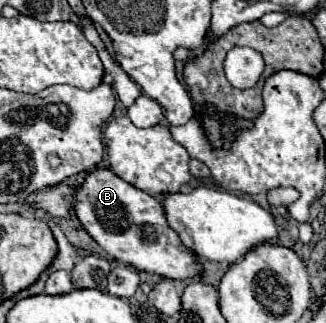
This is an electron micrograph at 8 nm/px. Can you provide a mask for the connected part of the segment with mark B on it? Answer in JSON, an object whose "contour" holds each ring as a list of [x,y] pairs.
{"contour":[[[110,168],[88,170],[84,182],[78,186],[78,196],[74,198],[74,212],[82,228],[112,258],[126,262],[138,270],[178,280],[192,278],[200,272],[196,256],[180,244],[178,234],[168,226],[160,200],[124,182]]]}

